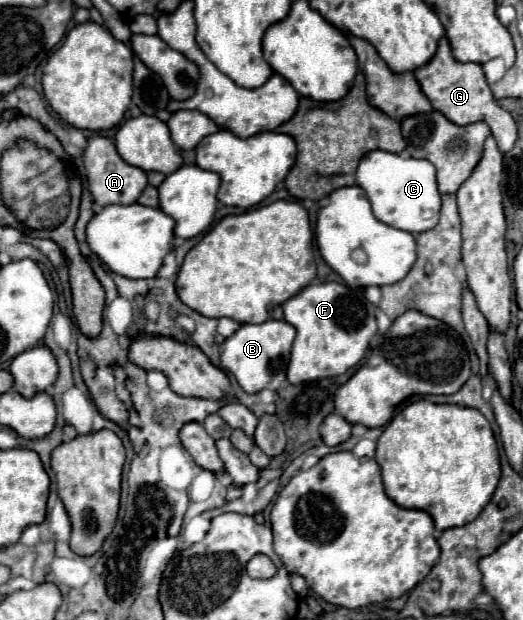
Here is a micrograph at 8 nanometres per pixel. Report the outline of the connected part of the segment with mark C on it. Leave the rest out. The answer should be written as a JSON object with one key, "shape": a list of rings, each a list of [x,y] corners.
{"shape":[[[370,151],[362,157],[356,173],[356,185],[362,187],[372,203],[374,215],[396,229],[408,233],[424,233],[438,223],[440,191],[436,183],[436,169],[428,159],[400,157],[390,151]]]}

